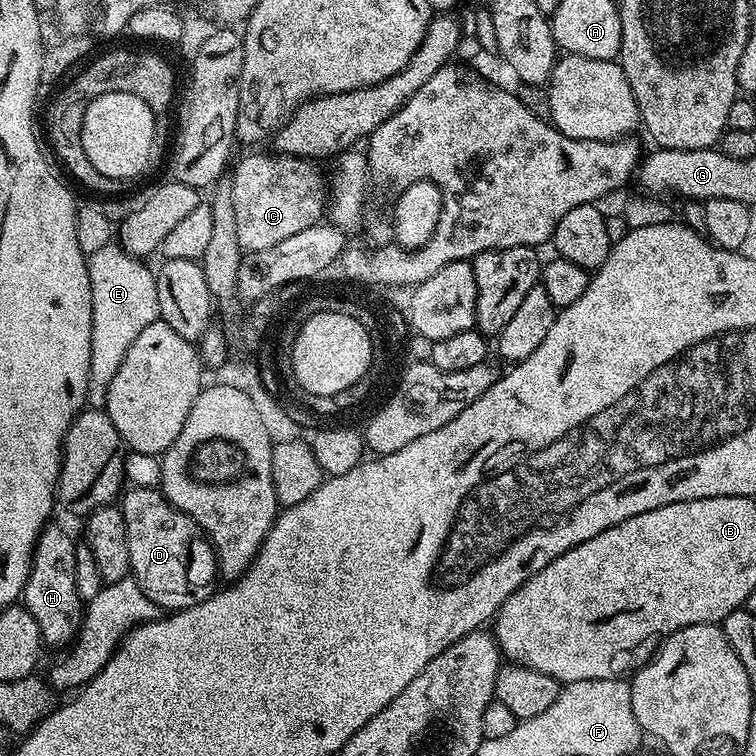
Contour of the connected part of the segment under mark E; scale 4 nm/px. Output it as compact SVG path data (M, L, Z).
M113 242L94 250L86 257L92 299L92 325L90 326L90 374L88 375L87 407L103 409L110 382L126 358L126 350L146 326L160 319L156 273L147 268L143 259L129 255L119 243Z

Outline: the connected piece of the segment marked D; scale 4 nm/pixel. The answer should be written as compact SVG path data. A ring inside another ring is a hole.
M129 487L118 507L126 522L126 542L130 542L131 575L140 583L143 595L151 596L160 610L201 604L209 595L211 584L218 580L216 550L205 529L175 508L159 487Z

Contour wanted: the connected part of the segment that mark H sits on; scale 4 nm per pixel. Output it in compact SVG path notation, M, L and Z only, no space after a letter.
M43 528L32 555L32 569L24 587L22 603L34 614L34 622L40 627L40 638L45 645L55 650L63 649L76 639L80 628L82 601L78 586L74 586L74 562L76 561L75 539L68 537L64 528Z

